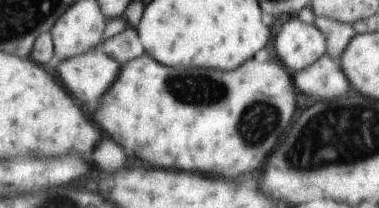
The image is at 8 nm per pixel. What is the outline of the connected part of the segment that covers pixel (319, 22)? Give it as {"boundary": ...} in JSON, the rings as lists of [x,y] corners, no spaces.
{"boundary":[[[327,17],[315,18],[313,27],[318,29],[325,39],[325,54],[338,59],[347,41],[351,41],[351,37],[356,34],[351,24],[327,19]]]}

